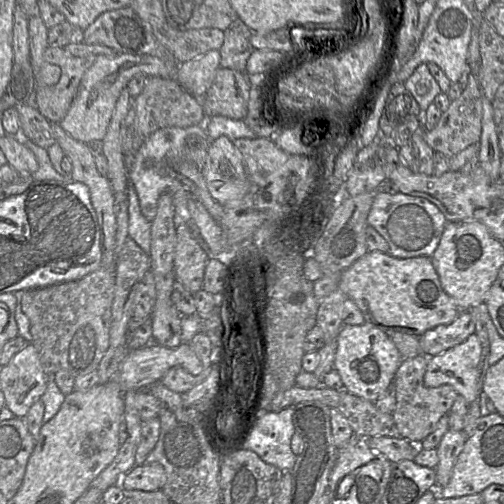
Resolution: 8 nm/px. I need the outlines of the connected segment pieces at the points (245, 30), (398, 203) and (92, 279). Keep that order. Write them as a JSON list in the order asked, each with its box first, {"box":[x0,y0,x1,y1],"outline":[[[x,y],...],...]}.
[{"box":[219,18,254,72],"outline":[[[236,18],[224,30],[224,41],[219,49],[220,67],[229,68],[238,72],[246,72],[246,64],[254,51],[251,39],[252,31]]]},{"box":[367,192,447,258],"outline":[[[376,192],[367,217],[372,226],[388,243],[388,253],[397,258],[431,257],[436,250],[447,219],[440,209],[423,197],[404,193]]]},{"box":[21,267,115,377],"outline":[[[99,267],[83,278],[24,291],[21,309],[29,320],[29,331],[44,371],[53,376],[59,370],[67,370],[74,377],[97,370],[110,346],[112,303],[115,292],[115,268]]]}]

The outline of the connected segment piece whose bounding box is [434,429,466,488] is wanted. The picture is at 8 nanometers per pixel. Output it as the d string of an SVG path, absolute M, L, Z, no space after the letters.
M447 430L441 438L436 450L438 464L435 467L436 484L434 487L443 488L450 480L453 467L466 442L463 430Z

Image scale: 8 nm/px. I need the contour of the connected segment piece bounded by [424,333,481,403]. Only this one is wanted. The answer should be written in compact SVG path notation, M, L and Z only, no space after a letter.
M475 333L441 354L428 357L424 384L437 387L451 385L468 403L478 398L478 364L481 345Z

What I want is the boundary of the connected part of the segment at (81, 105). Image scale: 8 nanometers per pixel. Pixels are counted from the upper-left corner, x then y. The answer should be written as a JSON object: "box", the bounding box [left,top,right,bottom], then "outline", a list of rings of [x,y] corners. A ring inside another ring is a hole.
{"box":[60,54,175,144],"outline":[[[116,54],[115,56],[97,55],[93,65],[82,76],[77,94],[60,126],[74,139],[91,144],[102,141],[111,122],[114,109],[122,90],[136,75],[157,76],[175,79],[171,67],[151,55]]]}

